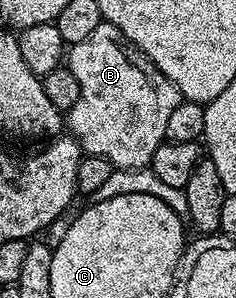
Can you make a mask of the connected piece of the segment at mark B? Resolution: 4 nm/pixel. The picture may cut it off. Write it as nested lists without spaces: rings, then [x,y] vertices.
[[[104,20],[98,24],[96,31],[90,32],[83,41],[69,46],[68,68],[72,71],[72,75],[76,75],[76,83],[80,83],[80,97],[76,99],[76,105],[65,114],[64,121],[68,126],[69,136],[73,137],[74,140],[78,142],[83,154],[103,157],[114,169],[147,168],[152,159],[152,155],[156,155],[156,147],[160,147],[162,142],[166,140],[168,119],[172,116],[172,111],[176,111],[176,107],[184,99],[182,93],[138,50],[137,47],[135,47],[135,45],[131,45],[130,42],[126,40],[125,35],[123,35],[120,30],[112,23],[108,23]]]

